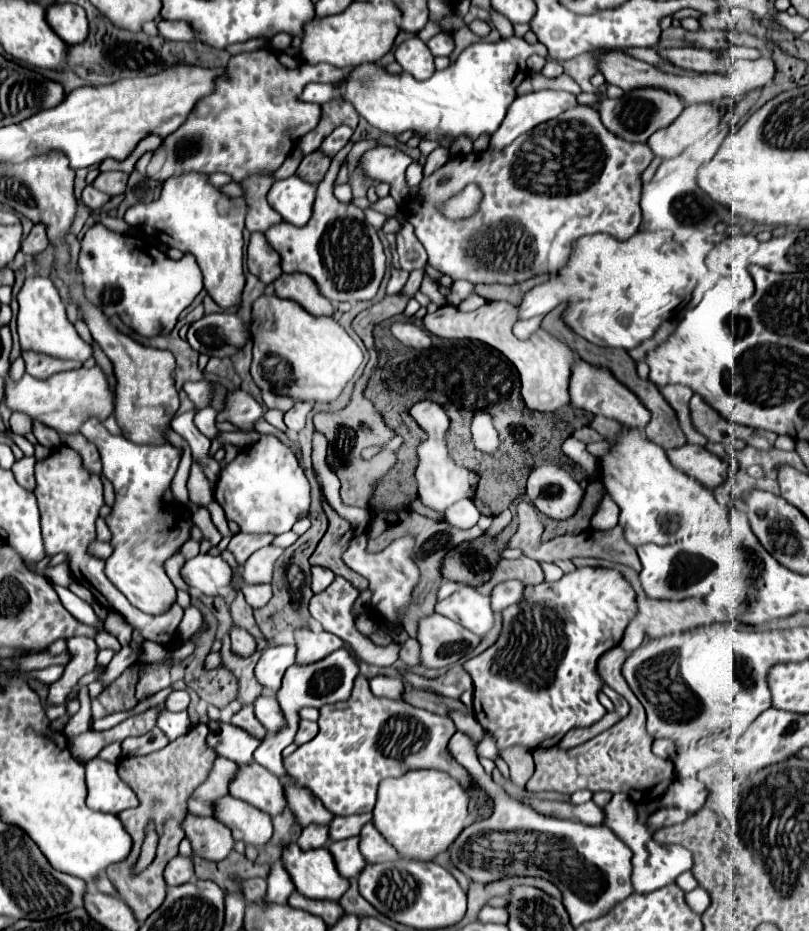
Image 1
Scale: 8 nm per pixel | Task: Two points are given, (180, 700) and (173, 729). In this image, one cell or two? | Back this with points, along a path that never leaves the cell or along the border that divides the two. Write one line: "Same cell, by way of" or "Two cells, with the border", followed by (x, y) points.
Two cells, with the border (162, 707), (168, 710), (168, 712), (172, 713), (178, 713), (187, 710)

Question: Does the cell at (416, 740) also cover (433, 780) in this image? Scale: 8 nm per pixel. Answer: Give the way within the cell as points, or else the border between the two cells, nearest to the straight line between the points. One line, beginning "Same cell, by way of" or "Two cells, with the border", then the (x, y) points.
Two cells, with the border (389, 778), (399, 778), (404, 776), (406, 772), (414, 770), (439, 770), (455, 778), (458, 784), (464, 787), (469, 798)

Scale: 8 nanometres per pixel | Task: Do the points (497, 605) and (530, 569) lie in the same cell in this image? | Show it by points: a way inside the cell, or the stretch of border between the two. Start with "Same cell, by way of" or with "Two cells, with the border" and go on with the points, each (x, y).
Two cells, with the border (489, 595), (489, 593), (492, 591), (492, 588), (496, 584), (508, 580), (519, 580), (520, 582), (522, 582), (522, 584), (525, 584), (526, 588)

